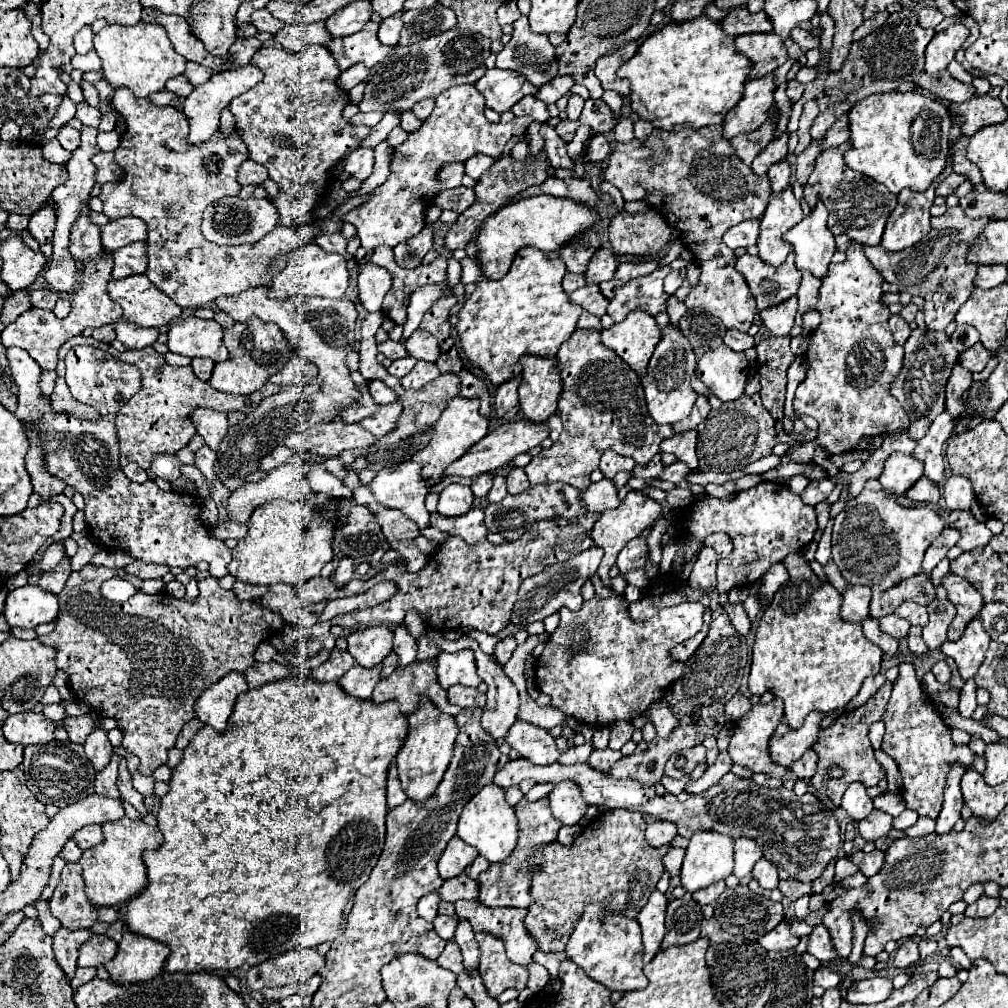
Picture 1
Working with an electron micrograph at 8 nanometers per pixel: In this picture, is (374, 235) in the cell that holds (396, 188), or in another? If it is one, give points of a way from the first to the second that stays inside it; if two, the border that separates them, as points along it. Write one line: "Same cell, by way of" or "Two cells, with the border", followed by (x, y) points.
Same cell, by way of (378, 213)

